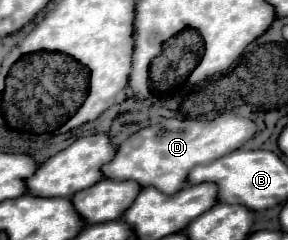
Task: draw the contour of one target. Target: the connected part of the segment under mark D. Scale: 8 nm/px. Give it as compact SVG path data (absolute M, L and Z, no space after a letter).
M220 113L214 121L196 119L166 119L162 125L146 127L130 135L118 149L110 163L102 165L102 173L112 181L136 181L140 187L154 187L166 195L180 191L192 167L210 163L246 143L256 127L250 119Z

